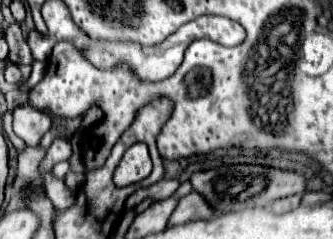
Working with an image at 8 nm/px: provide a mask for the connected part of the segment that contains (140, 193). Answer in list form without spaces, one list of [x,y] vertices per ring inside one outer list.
[[[160,180],[158,184],[152,184],[148,188],[140,188],[126,200],[126,210],[134,208],[136,204],[140,204],[146,198],[152,198],[152,200],[170,198],[170,192],[176,192],[176,188],[178,188],[178,180]]]

